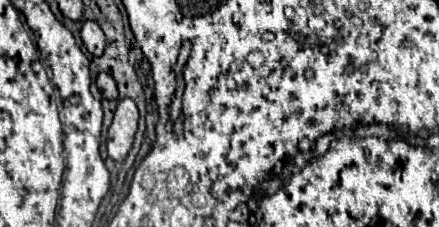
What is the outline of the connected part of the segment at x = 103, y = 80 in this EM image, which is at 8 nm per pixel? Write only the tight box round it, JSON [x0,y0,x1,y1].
[96,72,118,100]

